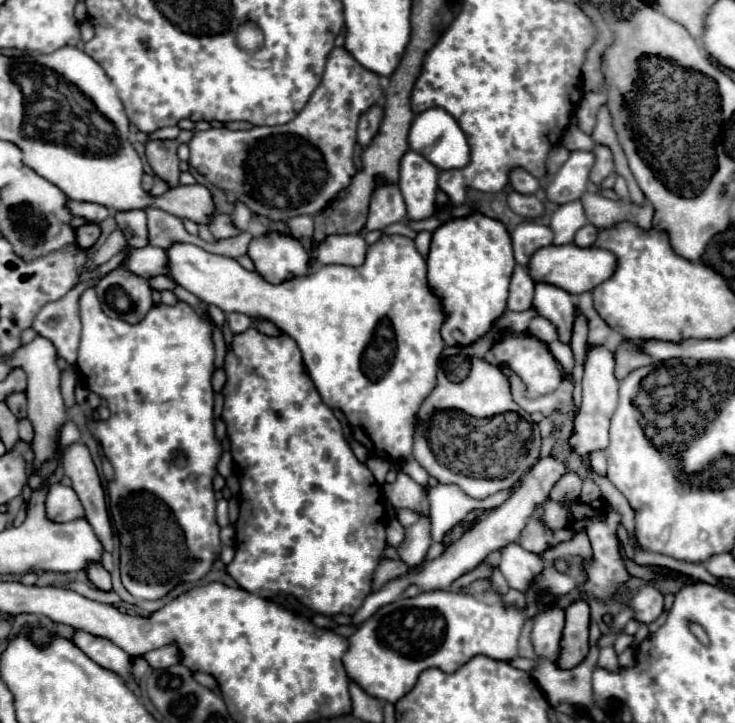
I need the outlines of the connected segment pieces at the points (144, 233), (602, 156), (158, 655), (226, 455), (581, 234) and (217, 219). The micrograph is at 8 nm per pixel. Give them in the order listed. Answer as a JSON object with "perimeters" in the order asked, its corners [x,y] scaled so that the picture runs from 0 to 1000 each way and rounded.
{"perimeters":[[[[158,290],[155,302],[180,343],[193,343],[201,337],[201,315],[199,315],[196,290]]],[[[811,199],[805,210],[808,210],[808,230],[803,238],[803,252],[816,254],[827,241],[835,238],[835,221],[833,221],[833,210],[827,202]]],[[[226,891],[220,896],[212,896],[207,902],[199,902],[196,910],[207,924],[231,924],[245,916],[245,896],[239,891]]],[[[313,624],[303,625],[295,645],[295,653],[298,657],[309,663],[318,649],[318,638]]],[[[797,310],[797,313],[792,313],[792,315],[784,321],[784,326],[781,326],[781,337],[789,340],[789,343],[800,343],[800,340],[808,337],[811,324],[814,324],[814,315],[808,315],[805,310]]],[[[299,293],[288,296],[288,302],[283,307],[283,315],[286,315],[286,321],[288,321],[288,326],[294,332],[299,332],[299,329],[316,329],[316,326],[324,324],[324,318],[316,310],[316,302],[310,296],[299,296]]]]}

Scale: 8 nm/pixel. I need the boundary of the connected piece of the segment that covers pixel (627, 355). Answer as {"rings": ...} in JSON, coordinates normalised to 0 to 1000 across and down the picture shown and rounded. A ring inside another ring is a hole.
{"rings":[[[846,473],[838,487],[838,523],[846,526],[871,506],[879,506],[879,492],[860,473]]]}

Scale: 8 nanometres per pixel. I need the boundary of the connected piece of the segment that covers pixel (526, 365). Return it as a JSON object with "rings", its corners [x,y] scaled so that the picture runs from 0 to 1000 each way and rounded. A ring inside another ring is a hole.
{"rings":[[[691,462],[680,476],[675,476],[669,484],[661,487],[659,492],[667,503],[683,503],[688,501],[716,531],[716,548],[721,550],[732,550],[740,545],[748,545],[759,537],[759,531],[765,528],[765,517],[756,509],[756,498],[754,492],[746,487],[743,476],[727,465],[702,465],[702,462]]]}

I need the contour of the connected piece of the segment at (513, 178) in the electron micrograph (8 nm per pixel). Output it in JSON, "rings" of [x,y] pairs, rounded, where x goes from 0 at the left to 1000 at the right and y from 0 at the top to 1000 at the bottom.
{"rings":[[[705,230],[694,235],[694,254],[702,266],[710,266],[710,268],[729,268],[735,263],[735,249],[729,249],[721,238]]]}

